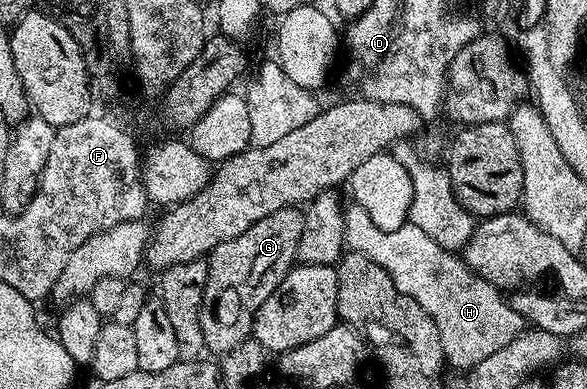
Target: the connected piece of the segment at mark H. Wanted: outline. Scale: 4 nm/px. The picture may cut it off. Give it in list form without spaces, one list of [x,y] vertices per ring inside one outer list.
[[[347,203],[345,210],[346,248],[372,258],[376,266],[388,270],[400,294],[408,294],[424,306],[432,322],[436,322],[442,354],[449,367],[451,364],[458,368],[454,370],[469,370],[477,361],[508,346],[508,342],[523,332],[524,321],[520,314],[516,314],[503,289],[477,276],[461,255],[432,242],[420,226],[408,222],[400,226],[400,230],[380,230],[380,226],[368,218],[368,213],[359,204]]]

